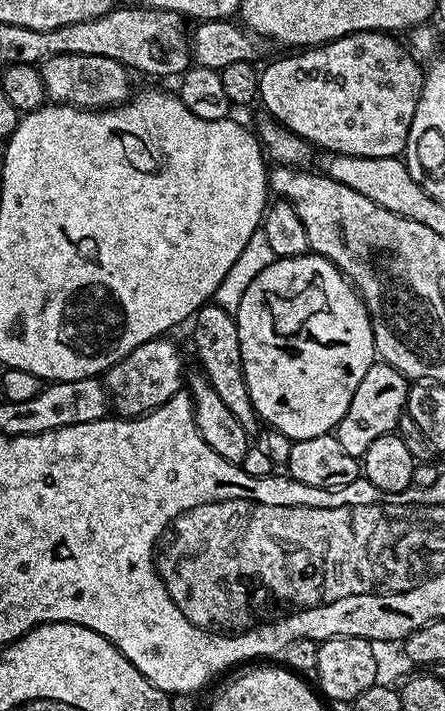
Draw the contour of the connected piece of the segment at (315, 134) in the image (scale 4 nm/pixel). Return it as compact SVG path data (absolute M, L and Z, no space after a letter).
M351 32L329 44L308 46L297 56L284 56L273 64L265 63L259 73L258 100L284 128L307 140L312 146L321 144L325 153L361 156L366 159L399 157L403 153L414 110L422 94L425 69L421 61L408 51L403 39L387 32Z

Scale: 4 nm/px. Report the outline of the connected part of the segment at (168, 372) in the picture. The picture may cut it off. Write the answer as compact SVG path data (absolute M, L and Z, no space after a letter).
M157 338L130 350L130 354L126 358L122 358L117 364L110 366L104 373L102 383L108 389L110 404L117 417L145 416L146 413L153 412L155 408L160 408L166 402L170 402L170 398L174 398L174 394L181 392L183 384L180 383L184 380L184 360L180 357L179 346L168 339L172 338Z

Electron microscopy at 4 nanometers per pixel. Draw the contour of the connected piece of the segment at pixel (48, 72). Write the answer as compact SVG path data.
M60 54L41 61L39 69L45 95L53 103L68 103L80 108L99 110L124 103L132 92L129 69L110 58L97 55Z

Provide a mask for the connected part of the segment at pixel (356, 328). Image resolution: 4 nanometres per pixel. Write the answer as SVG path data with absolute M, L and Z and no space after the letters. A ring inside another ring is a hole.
M276 258L272 264L266 266L264 270L246 287L246 292L242 296L241 305L234 315L238 330L238 342L241 343L241 360L242 370L244 371L246 390L249 391L250 402L259 419L269 424L276 432L281 432L288 439L288 442L305 440L306 438L318 438L319 436L327 436L335 429L336 424L346 414L347 407L354 395L354 390L365 377L366 372L377 359L376 343L374 342L374 334L372 333L372 320L368 317L368 312L364 309L364 302L359 296L352 294L344 296L340 300L340 308L336 304L332 304L332 296L328 292L320 292L320 276L316 272L312 272L309 276L296 276L296 266L298 266L297 258L286 258L281 260ZM339 316L348 320L348 324L340 324Z

